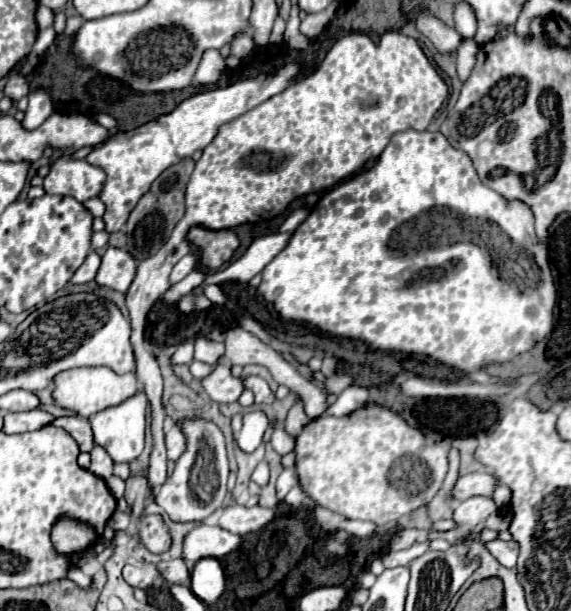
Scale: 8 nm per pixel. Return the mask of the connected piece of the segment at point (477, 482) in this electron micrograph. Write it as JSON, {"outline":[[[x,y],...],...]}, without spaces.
{"outline":[[[481,471],[481,473],[469,473],[465,477],[461,477],[455,487],[453,487],[453,497],[457,501],[475,497],[475,495],[485,495],[491,497],[493,491],[497,489],[497,477],[491,475],[489,471]]]}

